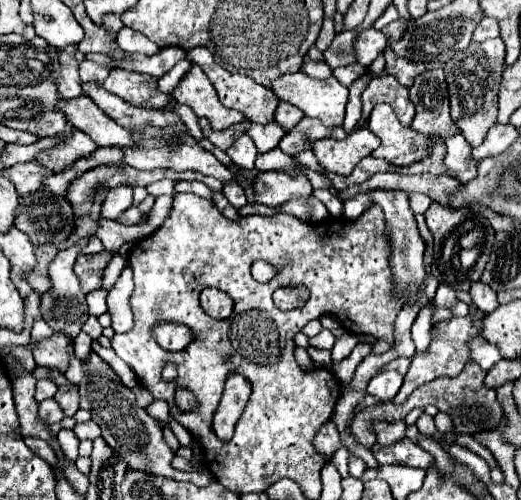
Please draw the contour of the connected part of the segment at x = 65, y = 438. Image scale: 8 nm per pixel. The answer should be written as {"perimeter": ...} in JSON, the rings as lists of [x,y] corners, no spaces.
{"perimeter":[[[61,429],[59,434],[57,434],[57,440],[59,440],[59,446],[65,454],[67,460],[75,462],[79,458],[77,454],[77,446],[79,446],[79,438],[75,436],[75,433],[72,429]]]}

